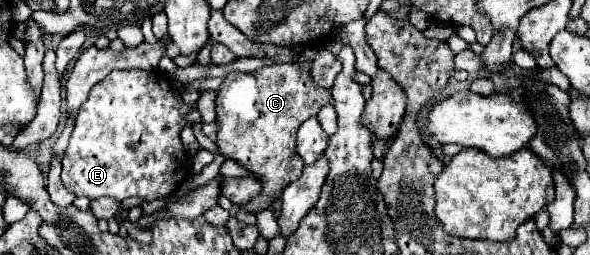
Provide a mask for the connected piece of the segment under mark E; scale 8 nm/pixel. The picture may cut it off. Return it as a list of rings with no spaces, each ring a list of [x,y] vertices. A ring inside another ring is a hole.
[[[138,68],[110,72],[102,82],[94,84],[88,100],[78,110],[76,126],[62,158],[64,186],[76,196],[88,196],[90,200],[102,196],[112,196],[116,200],[130,196],[140,196],[144,200],[164,198],[190,174],[190,171],[182,171],[182,164],[186,164],[188,158],[180,140],[182,128],[190,124],[186,120],[188,112],[192,112],[192,106],[188,106],[178,92],[176,96],[164,92],[164,80],[156,78],[152,72]]]

